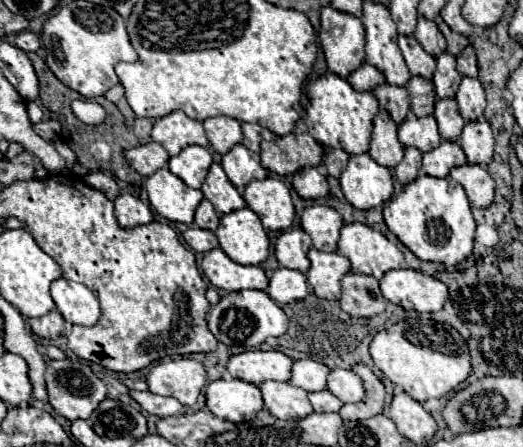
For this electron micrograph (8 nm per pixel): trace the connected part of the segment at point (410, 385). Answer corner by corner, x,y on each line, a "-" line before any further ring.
427,318
401,320
391,328
377,332
369,344
369,352
385,378
395,386
401,386
417,402
445,396
471,372
469,348
465,348
463,336
447,324

